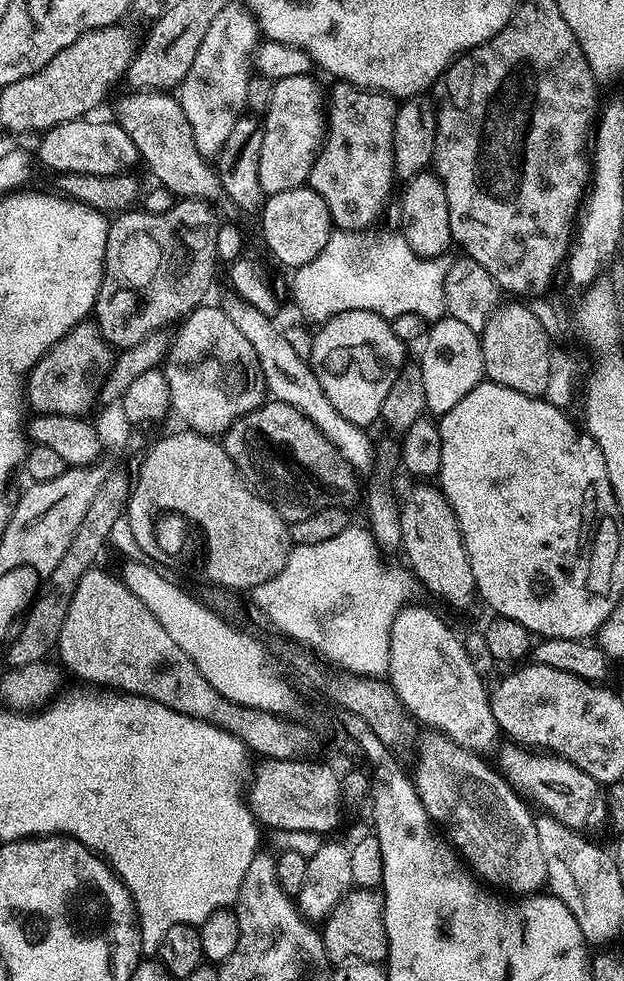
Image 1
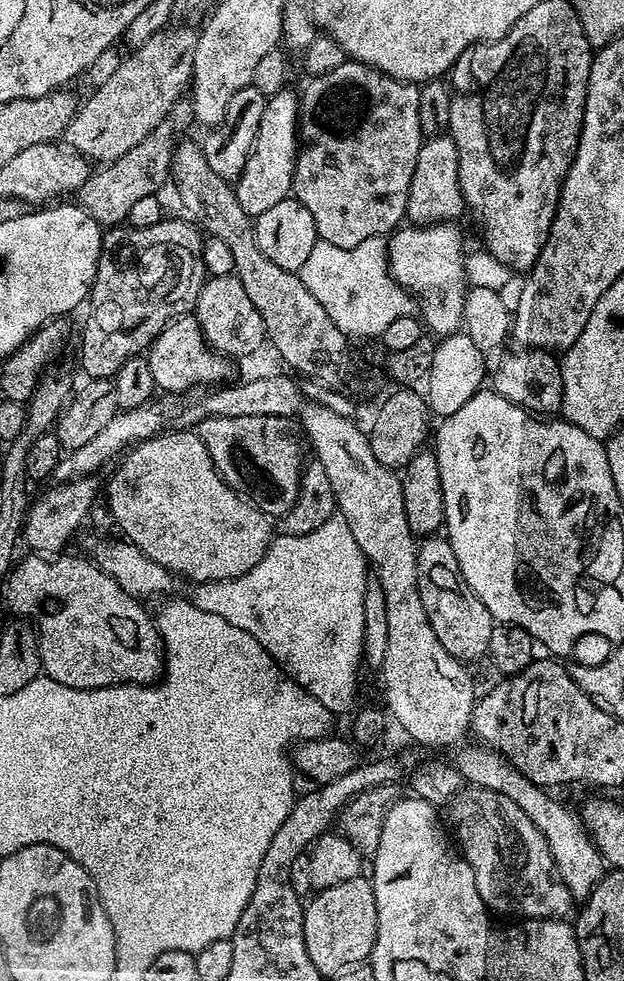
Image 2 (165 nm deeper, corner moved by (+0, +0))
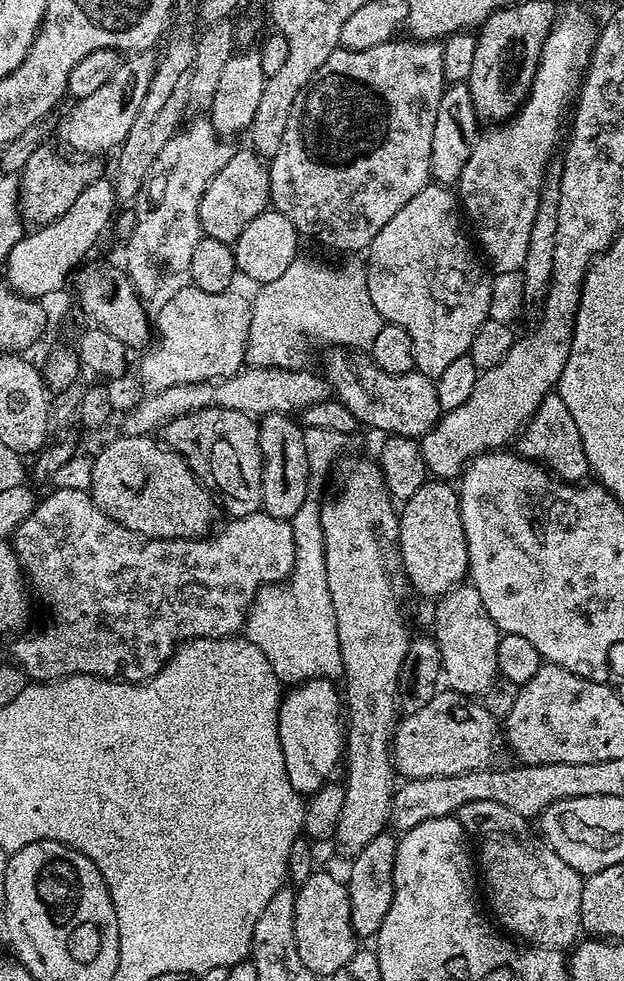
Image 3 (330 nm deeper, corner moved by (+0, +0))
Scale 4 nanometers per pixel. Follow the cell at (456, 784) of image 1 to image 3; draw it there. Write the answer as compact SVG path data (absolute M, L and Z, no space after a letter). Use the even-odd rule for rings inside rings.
M511 835L488 838L481 843L484 845L480 848L480 856L478 852L478 872L482 877L482 892L486 897L487 907L490 912L492 907L491 915L498 921L499 927L517 941L538 948L571 949L582 936L580 915L585 877L576 872L574 866L566 866L566 862L562 862L562 858L558 858L556 851L549 848L547 843L520 843L524 842Z

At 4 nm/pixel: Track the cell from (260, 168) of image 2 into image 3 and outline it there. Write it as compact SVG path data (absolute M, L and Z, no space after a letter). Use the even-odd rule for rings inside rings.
M233 151L230 162L226 162L226 166L214 174L210 186L206 186L206 194L202 194L200 231L218 242L235 245L238 234L242 234L242 230L246 230L246 226L250 226L258 214L265 212L269 204L268 164L254 151Z

